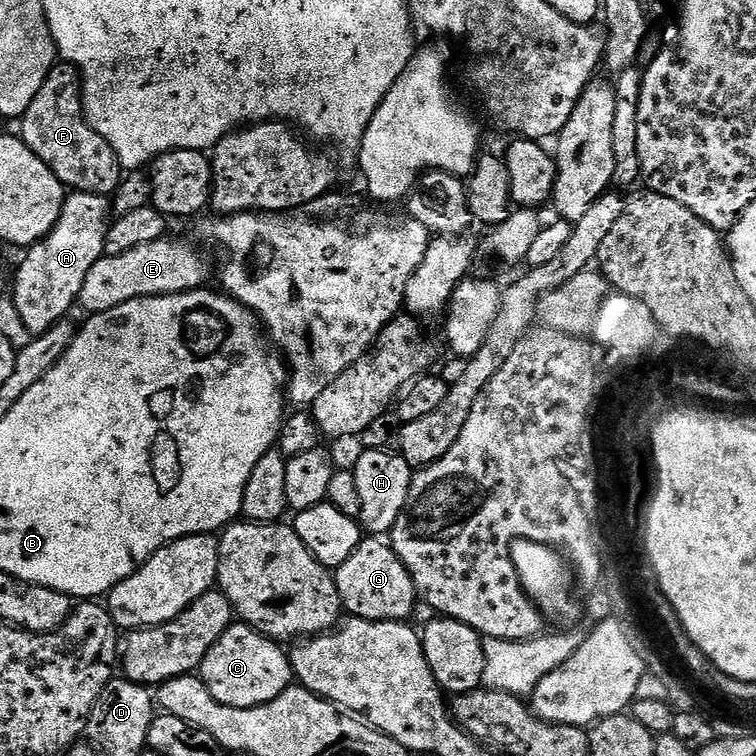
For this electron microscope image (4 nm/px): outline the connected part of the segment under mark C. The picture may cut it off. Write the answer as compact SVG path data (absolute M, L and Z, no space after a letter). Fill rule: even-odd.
M236 622L210 646L210 654L200 663L198 675L210 694L226 706L262 706L281 696L294 680L289 653L280 648L283 647L277 641L257 632L255 627Z

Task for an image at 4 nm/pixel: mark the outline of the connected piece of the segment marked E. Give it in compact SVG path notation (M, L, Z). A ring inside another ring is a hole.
M165 238L146 242L146 246L138 246L135 250L126 250L126 254L101 256L94 266L90 266L86 282L82 282L78 304L88 314L105 312L134 298L192 292L195 288L205 287L207 278L208 260L194 245L184 240Z

